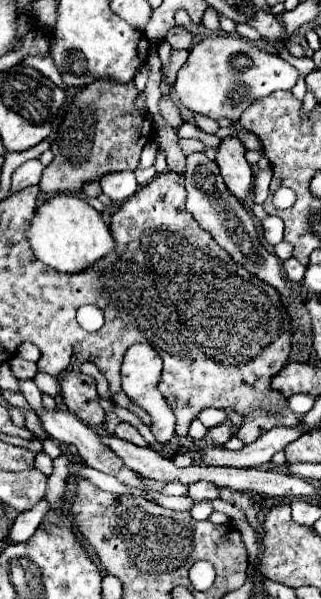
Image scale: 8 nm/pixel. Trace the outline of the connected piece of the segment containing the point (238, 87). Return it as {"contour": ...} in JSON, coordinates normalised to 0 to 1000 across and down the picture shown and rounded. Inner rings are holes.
{"contour":[[[632,60],[626,70],[601,73],[583,104],[551,120],[545,157],[564,167],[564,174],[576,180],[589,180],[595,187],[639,190],[639,194],[651,194],[664,200],[682,200],[695,194],[720,197],[720,200],[738,200],[751,194],[751,187],[788,167],[838,160],[857,150],[907,150],[919,144],[925,130],[931,130],[931,120],[913,110],[900,110],[882,97],[869,97],[863,90],[838,90],[832,83],[813,83],[807,77],[794,77],[788,70],[776,70],[763,63],[732,63],[732,60]]]}

